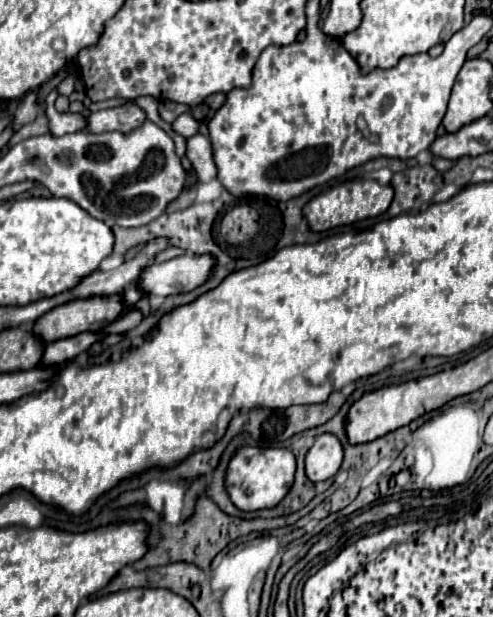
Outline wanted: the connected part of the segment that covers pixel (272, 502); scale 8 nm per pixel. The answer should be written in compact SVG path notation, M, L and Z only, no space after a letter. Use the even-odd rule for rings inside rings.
M241 447L237 455L231 459L227 469L227 493L237 509L241 511L259 511L271 509L279 505L279 501L287 495L289 487L295 479L297 461L289 449L257 449L257 447Z

